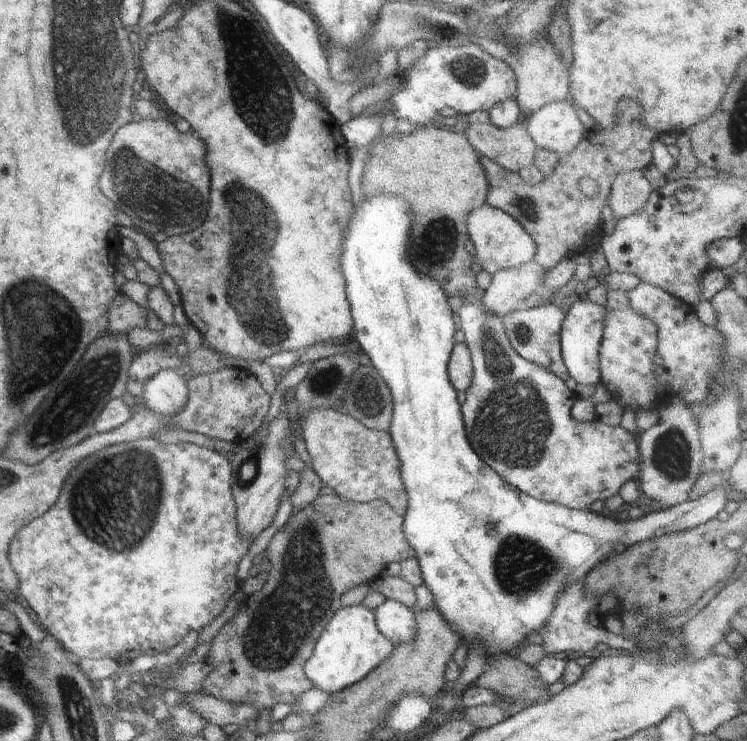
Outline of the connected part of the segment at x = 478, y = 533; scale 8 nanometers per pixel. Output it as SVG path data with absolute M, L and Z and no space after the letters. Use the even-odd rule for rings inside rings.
M380 192L372 193L369 197L365 194L365 197L362 203L353 205L351 210L351 219L348 221L346 234L344 234L342 258L340 260L342 260L344 278L346 278L346 296L353 318L353 331L356 334L356 340L360 344L361 350L370 358L372 366L388 385L393 398L389 433L400 461L402 482L407 494L407 511L403 516L403 535L406 536L407 542L411 544L415 557L420 563L423 585L432 593L433 604L442 613L444 620L450 625L450 628L453 628L454 632L457 632L460 638L464 639L466 646L470 649L477 645L483 645L483 648L487 649L488 658L496 650L500 653L514 655L521 645L526 643L526 636L530 633L532 634L532 630L538 630L545 626L555 607L555 599L559 593L563 592L563 589L568 589L571 585L581 582L594 567L597 567L606 558L612 556L612 554L616 554L615 551L620 552L626 546L631 547L632 545L645 543L664 535L689 531L716 518L722 503L728 501L726 496L731 487L728 480L723 480L723 484L720 487L716 487L696 500L684 501L679 505L667 507L659 511L652 511L642 515L640 518L621 522L610 517L604 517L600 512L573 509L555 502L535 499L502 480L502 477L493 468L490 468L483 460L478 458L474 449L469 445L463 414L461 413L462 409L456 399L457 391L454 390L448 376L449 358L456 344L454 333L458 329L457 319L450 309L450 305L448 305L448 297L439 283L434 279L420 276L414 266L410 266L406 262L404 252L406 252L406 240L408 240L408 234L410 234L410 226L412 226L408 202L398 198L398 196L386 196L386 193Z

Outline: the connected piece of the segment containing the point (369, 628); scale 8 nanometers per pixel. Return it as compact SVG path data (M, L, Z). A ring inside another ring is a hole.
M361 604L338 609L318 637L315 646L310 658L304 663L304 674L311 680L313 688L330 695L362 680L390 657L395 649L394 642L386 638L377 627L374 611Z

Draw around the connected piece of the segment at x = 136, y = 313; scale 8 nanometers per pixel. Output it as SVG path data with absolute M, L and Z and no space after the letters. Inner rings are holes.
M122 292L112 299L107 311L108 333L112 336L127 336L133 328L147 326L147 310Z

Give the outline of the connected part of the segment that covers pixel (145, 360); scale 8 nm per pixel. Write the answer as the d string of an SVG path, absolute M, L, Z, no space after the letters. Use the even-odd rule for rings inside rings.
M158 348L150 349L136 355L129 366L129 381L127 391L140 398L145 391L145 384L162 369L172 366L172 358Z

